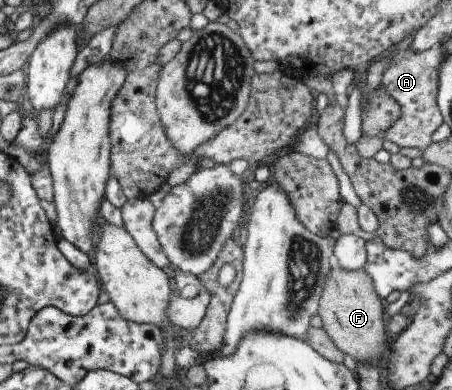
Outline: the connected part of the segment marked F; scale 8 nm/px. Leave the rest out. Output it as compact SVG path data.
M340 266L330 268L316 314L328 338L355 362L376 364L387 355L390 337L384 330L386 316L372 280L362 267L358 270L342 270Z

